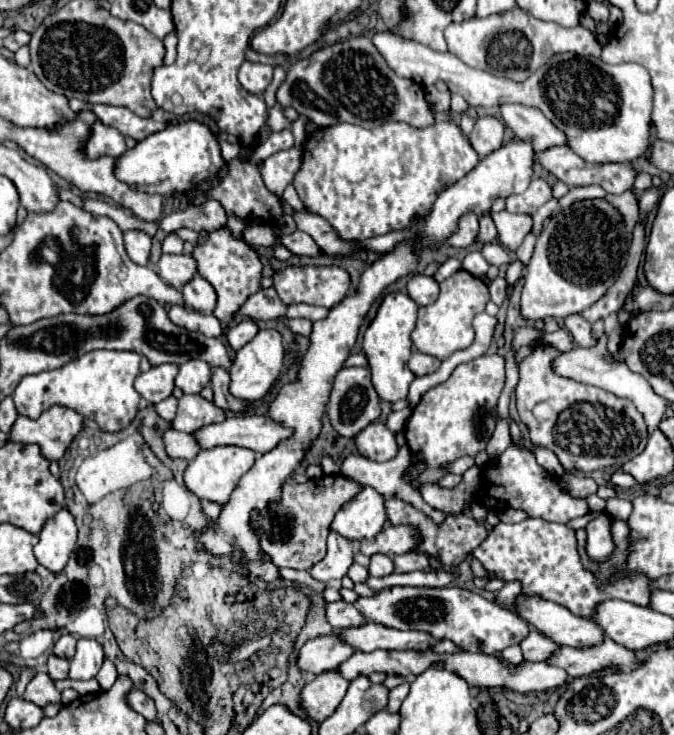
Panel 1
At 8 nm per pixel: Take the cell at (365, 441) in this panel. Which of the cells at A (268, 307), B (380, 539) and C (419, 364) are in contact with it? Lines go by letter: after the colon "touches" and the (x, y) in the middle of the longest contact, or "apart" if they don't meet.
A: apart
B: apart
C: apart

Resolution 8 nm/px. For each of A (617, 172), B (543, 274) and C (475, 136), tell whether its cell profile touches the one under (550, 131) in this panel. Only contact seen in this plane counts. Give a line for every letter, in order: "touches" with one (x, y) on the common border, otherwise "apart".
A: touches (551, 147)
B: apart
C: touches (502, 122)

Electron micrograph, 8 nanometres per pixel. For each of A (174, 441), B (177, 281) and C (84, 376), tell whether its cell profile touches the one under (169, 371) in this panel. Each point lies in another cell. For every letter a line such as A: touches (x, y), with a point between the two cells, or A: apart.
A: apart
B: apart
C: touches (135, 388)

